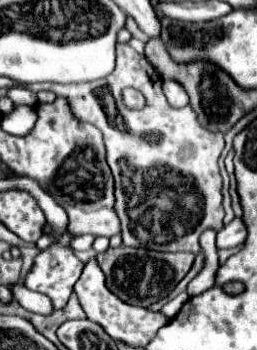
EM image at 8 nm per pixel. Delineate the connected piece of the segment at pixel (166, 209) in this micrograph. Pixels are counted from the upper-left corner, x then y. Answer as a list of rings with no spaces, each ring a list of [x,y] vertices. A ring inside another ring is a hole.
[[[117,43],[117,67],[115,67],[115,71],[111,73],[111,75],[107,75],[105,79],[99,79],[99,81],[91,81],[91,83],[71,83],[71,85],[59,85],[59,83],[41,83],[41,85],[23,85],[23,83],[19,83],[21,87],[27,87],[27,89],[31,89],[31,91],[41,91],[41,89],[45,89],[45,91],[53,91],[57,97],[67,97],[67,101],[69,101],[69,105],[71,105],[71,111],[75,113],[75,119],[79,119],[79,121],[87,121],[87,123],[91,123],[91,125],[95,125],[97,129],[101,129],[101,133],[103,133],[103,137],[105,137],[105,147],[107,147],[107,163],[109,163],[109,167],[111,167],[111,171],[113,171],[113,177],[115,177],[115,209],[117,209],[117,215],[119,215],[119,219],[121,219],[121,237],[123,237],[123,245],[127,245],[127,247],[147,247],[147,249],[155,249],[155,251],[189,251],[189,253],[199,253],[199,235],[203,233],[203,231],[207,231],[207,229],[215,229],[215,231],[219,231],[221,227],[223,227],[223,217],[225,217],[225,211],[223,211],[223,195],[221,195],[221,187],[223,187],[223,179],[221,179],[221,173],[219,173],[219,165],[217,165],[217,161],[219,161],[219,155],[221,155],[221,151],[223,151],[223,147],[225,147],[225,141],[223,141],[223,137],[219,135],[219,133],[209,133],[209,131],[205,131],[201,125],[199,125],[199,121],[197,121],[197,117],[195,117],[195,113],[193,113],[193,109],[187,105],[187,107],[183,107],[183,109],[173,109],[173,107],[169,107],[169,103],[167,103],[167,99],[165,99],[165,95],[163,95],[163,89],[161,89],[161,85],[163,85],[163,81],[161,81],[161,77],[157,75],[157,71],[149,65],[149,61],[145,59],[145,55],[139,55],[133,47],[129,47],[127,43]],[[125,87],[133,87],[133,89],[137,89],[137,91],[141,91],[143,95],[145,95],[145,99],[147,99],[147,105],[143,107],[143,109],[139,109],[139,111],[129,111],[123,103],[121,103],[121,89],[125,89]]]

